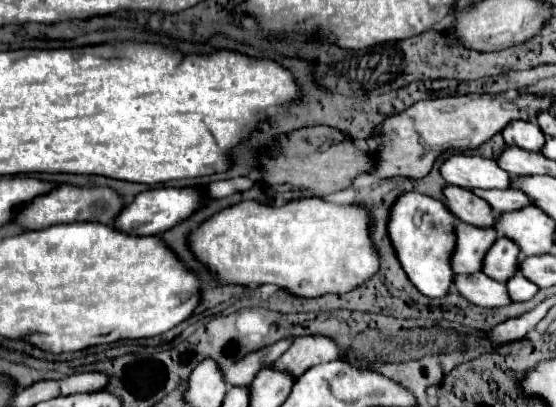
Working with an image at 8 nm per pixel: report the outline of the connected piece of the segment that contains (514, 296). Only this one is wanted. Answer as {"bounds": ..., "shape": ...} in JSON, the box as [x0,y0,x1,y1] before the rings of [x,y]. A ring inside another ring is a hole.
{"bounds":[507,272,539,302],"shape":[[[519,272],[515,274],[515,276],[511,276],[509,280],[507,280],[507,292],[509,292],[509,298],[513,300],[513,302],[521,302],[521,300],[529,300],[529,298],[533,298],[535,296],[535,292],[539,290],[533,282],[529,282],[529,280],[525,280],[525,276],[521,276]]]}

